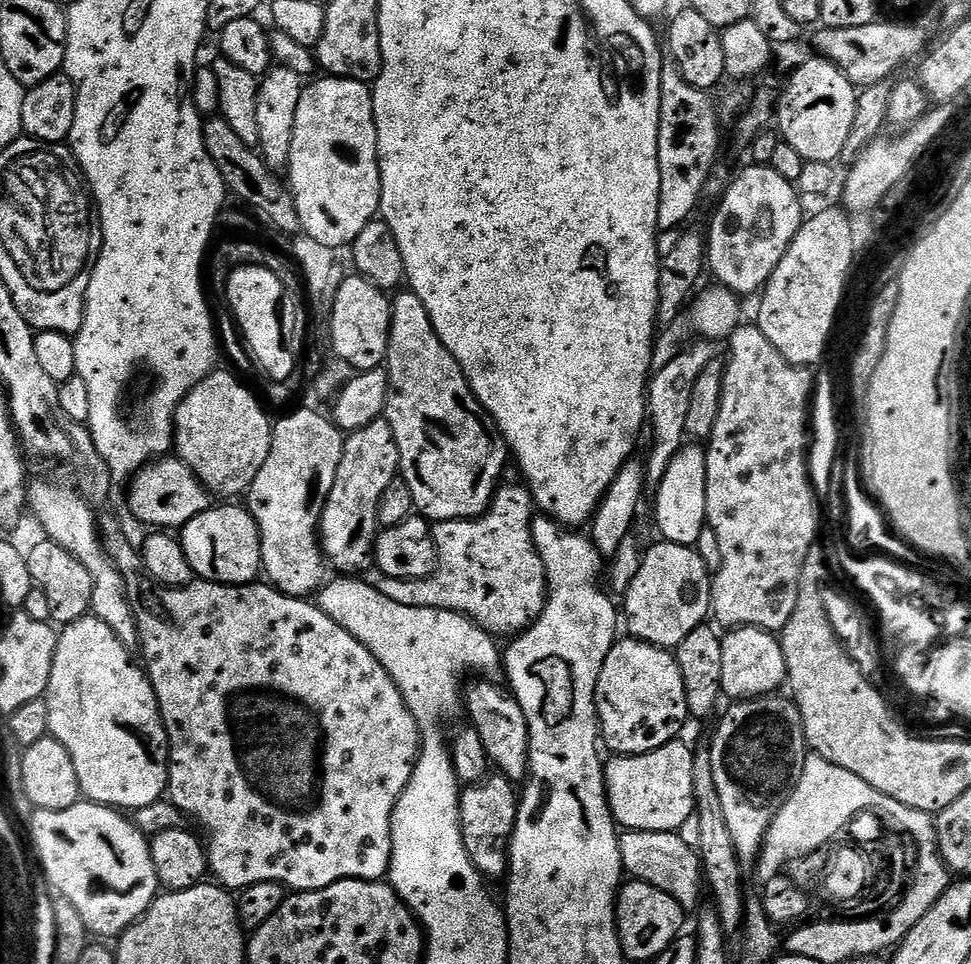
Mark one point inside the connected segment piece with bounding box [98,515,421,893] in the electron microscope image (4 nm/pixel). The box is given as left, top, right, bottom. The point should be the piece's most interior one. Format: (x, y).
(287, 741)

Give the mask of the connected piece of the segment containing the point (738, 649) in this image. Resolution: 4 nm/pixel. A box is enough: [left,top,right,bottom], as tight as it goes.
[722,628,786,701]

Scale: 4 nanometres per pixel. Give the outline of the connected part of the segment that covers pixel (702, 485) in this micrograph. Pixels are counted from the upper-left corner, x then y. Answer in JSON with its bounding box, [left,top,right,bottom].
[655,446,706,546]

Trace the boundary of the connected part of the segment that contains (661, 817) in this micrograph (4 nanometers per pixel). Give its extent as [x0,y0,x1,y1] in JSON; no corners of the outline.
[604,738,696,832]

